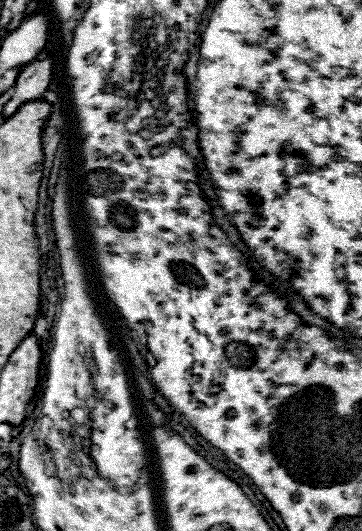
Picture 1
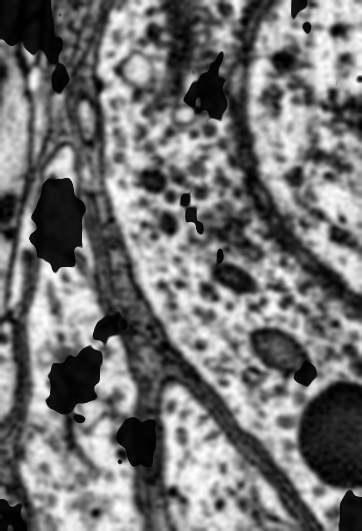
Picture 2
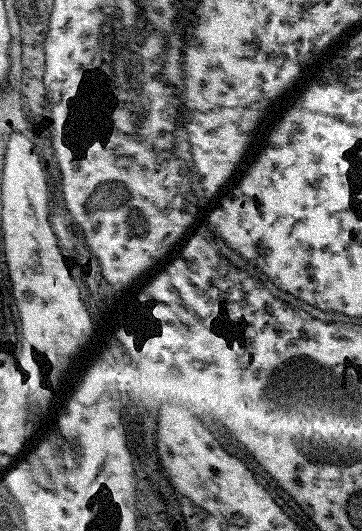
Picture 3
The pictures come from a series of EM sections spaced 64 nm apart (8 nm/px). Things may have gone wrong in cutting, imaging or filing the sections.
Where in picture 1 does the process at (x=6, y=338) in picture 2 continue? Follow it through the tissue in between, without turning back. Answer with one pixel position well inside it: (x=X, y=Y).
(x=19, y=378)

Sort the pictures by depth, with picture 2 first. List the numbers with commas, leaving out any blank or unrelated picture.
2, 1, 3

